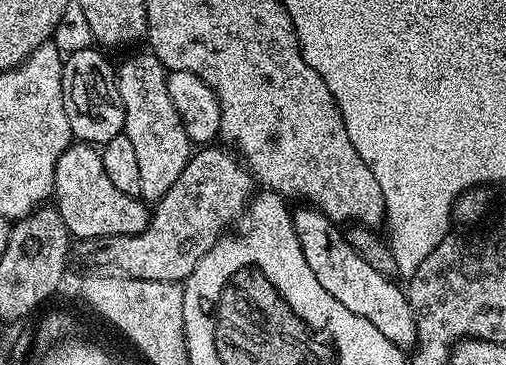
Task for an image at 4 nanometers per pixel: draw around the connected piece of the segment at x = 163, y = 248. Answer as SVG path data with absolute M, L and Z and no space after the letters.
M220 144L205 145L193 153L182 168L182 176L155 203L142 232L81 241L80 254L92 268L117 278L183 283L198 260L229 233L228 225L243 219L254 197L252 186L254 179L247 166L231 149Z

